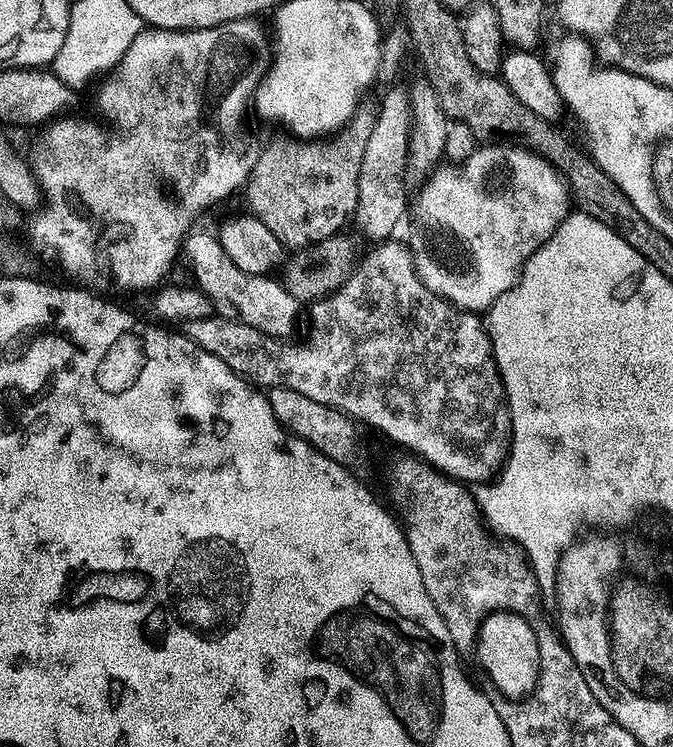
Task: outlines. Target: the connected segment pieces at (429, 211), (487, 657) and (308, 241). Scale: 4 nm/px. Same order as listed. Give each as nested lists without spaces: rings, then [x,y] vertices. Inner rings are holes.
[[[492,142],[487,146],[477,147],[473,156],[461,166],[437,167],[432,176],[429,177],[427,183],[419,187],[418,192],[420,192],[420,194],[417,198],[415,195],[414,205],[410,210],[410,216],[416,219],[416,232],[420,235],[416,240],[416,244],[413,243],[412,246],[416,272],[420,276],[421,282],[430,289],[430,291],[437,293],[452,304],[455,304],[456,307],[464,309],[464,311],[475,312],[477,314],[491,308],[493,302],[496,301],[502,293],[508,292],[509,289],[517,283],[519,271],[522,269],[525,261],[532,256],[532,253],[534,253],[540,245],[552,236],[552,231],[563,222],[564,217],[567,216],[570,211],[568,188],[565,187],[564,181],[560,179],[559,172],[557,172],[551,164],[547,164],[544,159],[536,155],[535,152],[529,152],[526,148],[513,146],[508,142]]]
[[[494,610],[487,613],[477,631],[474,653],[491,682],[505,699],[520,702],[535,691],[540,680],[540,647],[535,627],[529,625],[521,613],[512,610]]]
[[[347,127],[329,142],[299,142],[297,139],[287,138],[288,140],[276,140],[259,149],[260,157],[258,162],[254,162],[246,185],[248,204],[252,207],[249,209],[251,215],[262,221],[266,230],[270,230],[285,249],[303,250],[320,244],[326,238],[337,235],[343,229],[340,227],[348,219],[351,221],[355,217],[360,201],[360,171],[362,154],[368,141],[368,128],[352,127]]]

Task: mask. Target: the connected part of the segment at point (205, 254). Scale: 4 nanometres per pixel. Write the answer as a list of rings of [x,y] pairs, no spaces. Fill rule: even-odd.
[[[189,231],[188,235],[182,241],[182,256],[188,259],[188,264],[192,267],[192,276],[195,287],[204,293],[205,299],[212,304],[215,315],[224,316],[227,320],[239,320],[241,324],[246,326],[254,326],[259,332],[264,332],[268,336],[278,336],[288,338],[293,335],[292,323],[296,320],[296,308],[298,302],[290,295],[288,289],[278,279],[272,280],[269,275],[255,276],[250,273],[243,273],[230,257],[223,250],[219,239],[215,235],[212,236],[208,232]]]

